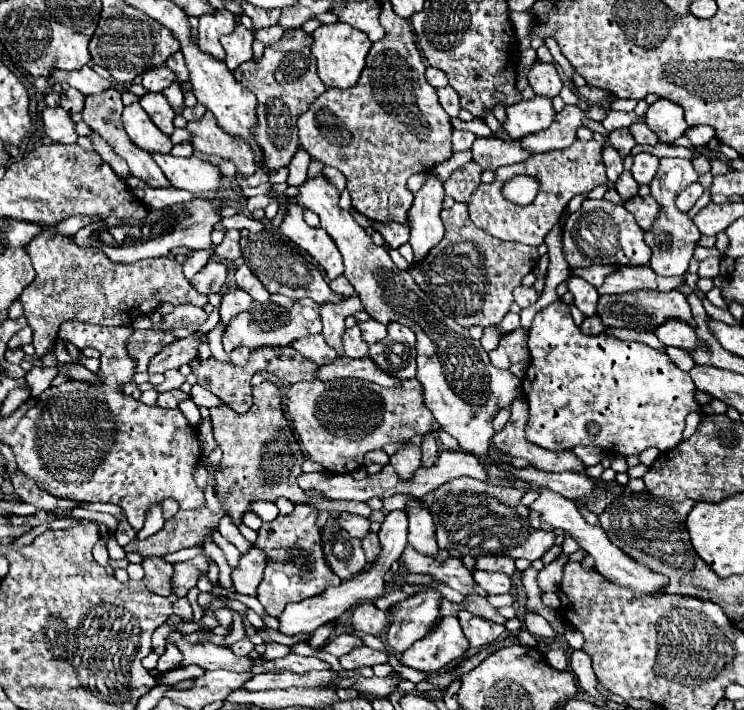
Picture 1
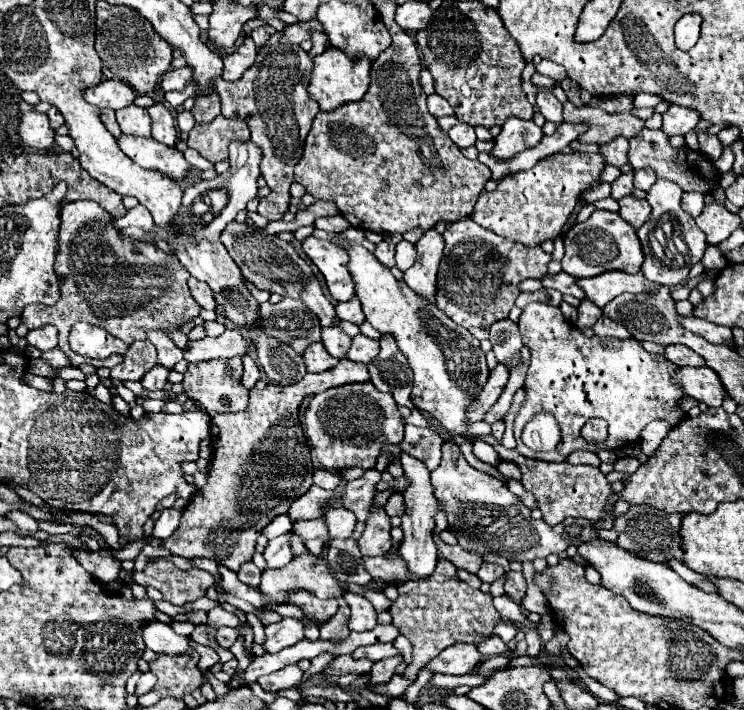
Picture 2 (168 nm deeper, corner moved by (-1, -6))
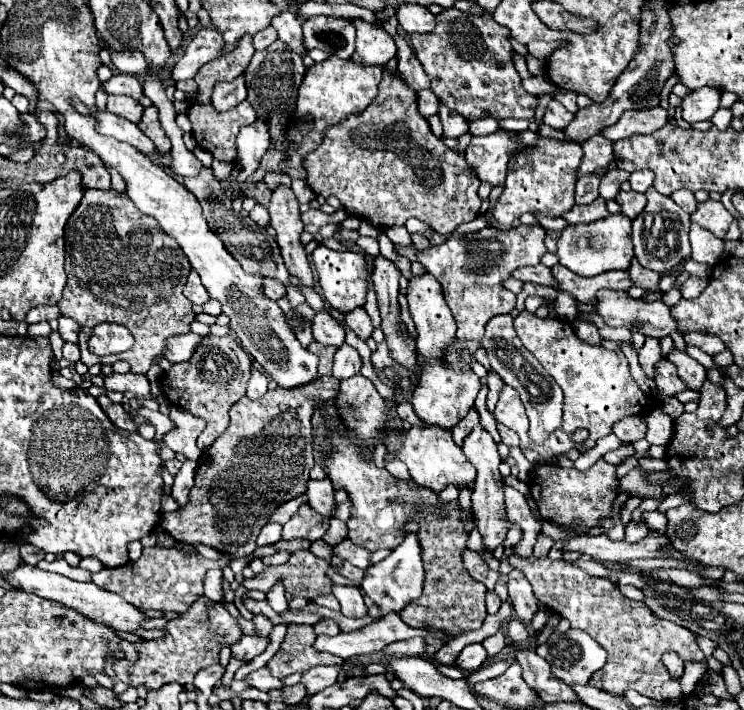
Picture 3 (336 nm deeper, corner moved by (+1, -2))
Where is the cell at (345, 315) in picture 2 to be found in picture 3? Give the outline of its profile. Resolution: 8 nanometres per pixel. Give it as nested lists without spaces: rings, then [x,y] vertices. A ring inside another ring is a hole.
[[[355,308],[351,312],[345,312],[345,322],[363,340],[369,338],[373,332],[373,324],[371,324],[371,318],[365,308]]]

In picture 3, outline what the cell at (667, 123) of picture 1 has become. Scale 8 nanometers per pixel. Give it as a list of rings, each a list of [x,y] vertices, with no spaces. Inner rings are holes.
[[[701,88],[687,94],[681,102],[683,120],[689,124],[699,122],[699,120],[711,120],[711,116],[719,108],[719,98],[721,98],[721,92],[713,88]]]

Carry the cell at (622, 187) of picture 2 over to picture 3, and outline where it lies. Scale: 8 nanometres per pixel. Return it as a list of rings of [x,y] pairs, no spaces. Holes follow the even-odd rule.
[[[617,168],[617,170],[609,170],[609,172],[603,176],[603,180],[601,180],[599,196],[605,198],[605,200],[615,198],[617,192],[619,192],[619,188],[621,188],[621,184],[623,184],[625,180],[629,180],[629,172],[619,170],[619,168]]]

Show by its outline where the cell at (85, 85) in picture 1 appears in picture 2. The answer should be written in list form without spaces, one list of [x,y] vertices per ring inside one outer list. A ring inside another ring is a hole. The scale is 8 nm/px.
[[[103,80],[97,88],[89,88],[85,92],[85,100],[89,104],[99,106],[101,110],[103,108],[119,110],[125,106],[131,106],[135,98],[137,98],[135,90],[123,80]]]

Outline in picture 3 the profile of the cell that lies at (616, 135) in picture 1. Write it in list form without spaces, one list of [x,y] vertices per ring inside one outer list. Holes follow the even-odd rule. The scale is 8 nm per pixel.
[[[591,136],[589,140],[585,140],[583,144],[583,162],[579,166],[579,176],[589,174],[589,172],[597,172],[599,168],[607,168],[615,156],[613,156],[613,142],[605,140],[603,136]]]

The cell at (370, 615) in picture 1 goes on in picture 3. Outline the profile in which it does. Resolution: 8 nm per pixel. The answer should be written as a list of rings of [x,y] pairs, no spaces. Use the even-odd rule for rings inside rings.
[[[337,586],[333,588],[333,596],[341,604],[341,614],[349,618],[363,618],[367,614],[367,606],[363,602],[361,590],[353,586]]]

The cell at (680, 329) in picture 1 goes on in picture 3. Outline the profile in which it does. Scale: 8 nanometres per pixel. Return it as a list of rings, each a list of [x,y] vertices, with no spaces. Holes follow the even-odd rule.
[[[673,348],[667,358],[677,366],[679,376],[681,376],[681,380],[685,380],[685,384],[689,384],[689,390],[699,390],[701,388],[701,384],[707,378],[707,368],[705,366],[701,366],[695,358],[691,358],[687,352],[683,352],[679,348]]]

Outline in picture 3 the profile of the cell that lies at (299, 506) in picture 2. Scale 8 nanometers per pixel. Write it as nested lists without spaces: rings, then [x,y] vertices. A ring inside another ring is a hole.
[[[305,494],[297,496],[295,500],[289,500],[287,504],[281,504],[281,508],[277,508],[277,512],[273,512],[271,516],[271,522],[279,522],[279,524],[285,524],[287,520],[291,520],[291,516],[301,508],[301,504],[307,504],[309,498]]]

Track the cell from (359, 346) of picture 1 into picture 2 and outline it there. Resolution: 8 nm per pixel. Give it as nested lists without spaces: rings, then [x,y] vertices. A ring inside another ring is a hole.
[[[327,326],[321,330],[321,342],[325,346],[325,350],[335,356],[335,358],[343,358],[351,344],[351,338],[339,328],[339,326]]]

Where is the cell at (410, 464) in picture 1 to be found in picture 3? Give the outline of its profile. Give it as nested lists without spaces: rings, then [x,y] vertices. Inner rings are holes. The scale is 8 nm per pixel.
[[[409,532],[405,540],[381,562],[369,566],[365,570],[365,580],[361,582],[361,590],[381,608],[383,614],[399,612],[405,604],[421,596],[423,588],[423,560],[421,560],[421,544],[415,532]]]

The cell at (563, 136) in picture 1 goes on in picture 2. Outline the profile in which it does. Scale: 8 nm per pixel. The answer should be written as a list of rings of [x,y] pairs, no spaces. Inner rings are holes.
[[[569,102],[569,112],[563,112],[565,122],[585,122],[589,124],[589,130],[579,136],[579,142],[587,144],[605,144],[611,142],[615,136],[631,138],[639,134],[645,126],[645,122],[631,112],[619,112],[619,114],[607,114],[601,108],[591,106],[573,106]]]

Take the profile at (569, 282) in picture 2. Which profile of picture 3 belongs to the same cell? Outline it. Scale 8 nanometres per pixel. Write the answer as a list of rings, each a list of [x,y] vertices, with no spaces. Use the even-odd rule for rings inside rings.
[[[537,264],[537,266],[525,266],[517,272],[513,272],[515,278],[523,280],[523,282],[535,282],[535,284],[543,284],[543,286],[557,286],[557,280],[551,274],[551,268],[547,268],[545,264]]]

